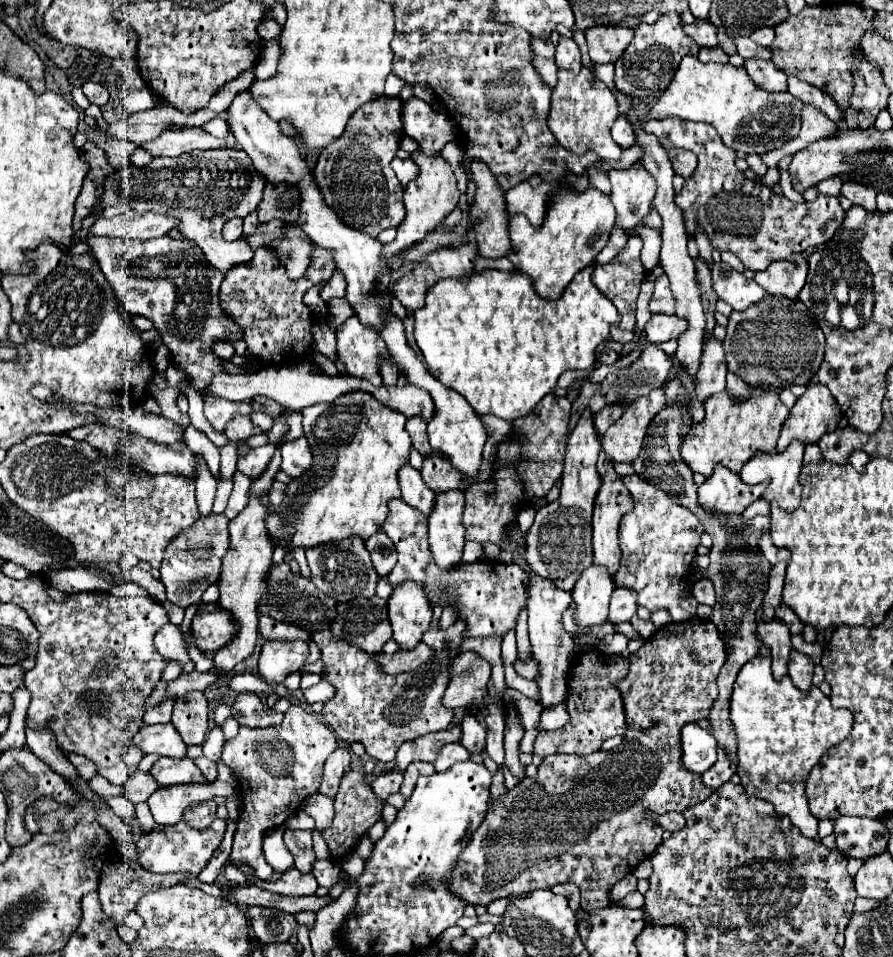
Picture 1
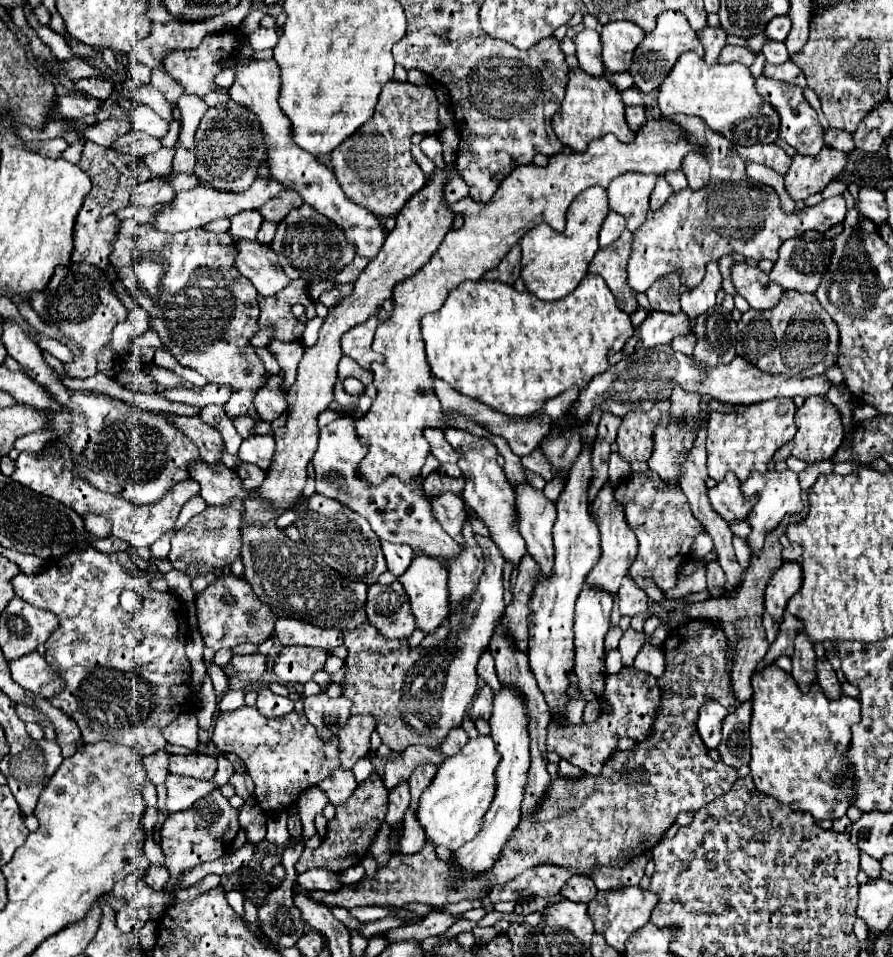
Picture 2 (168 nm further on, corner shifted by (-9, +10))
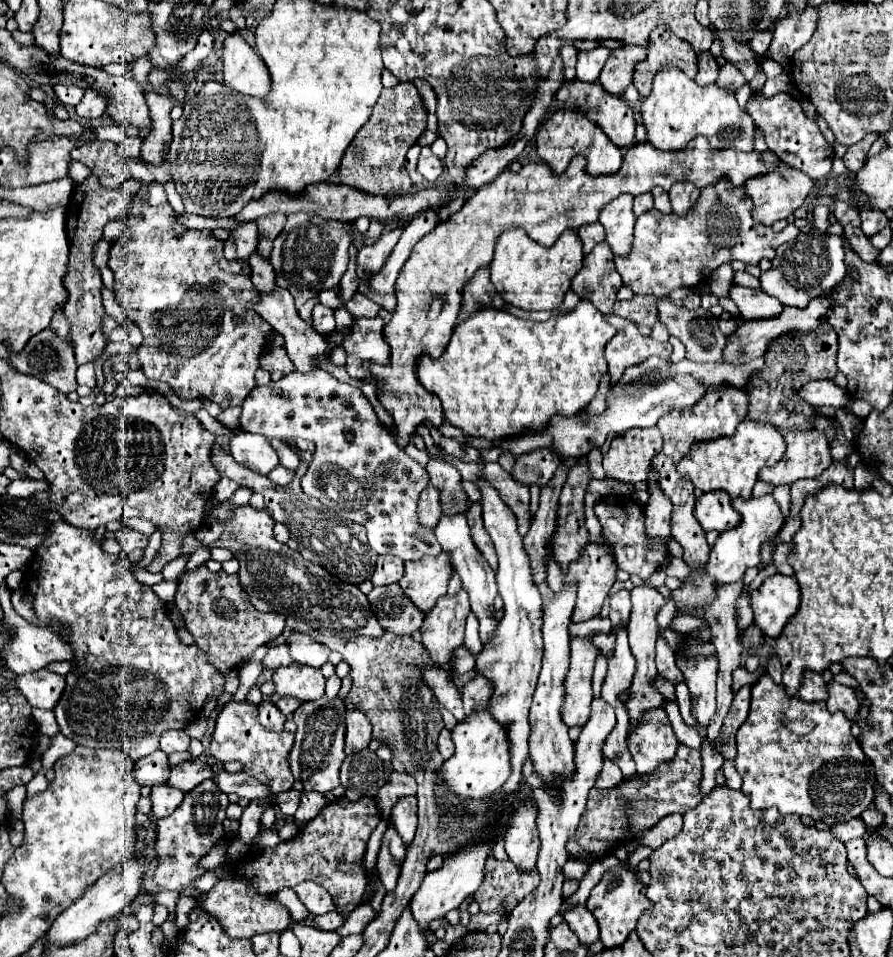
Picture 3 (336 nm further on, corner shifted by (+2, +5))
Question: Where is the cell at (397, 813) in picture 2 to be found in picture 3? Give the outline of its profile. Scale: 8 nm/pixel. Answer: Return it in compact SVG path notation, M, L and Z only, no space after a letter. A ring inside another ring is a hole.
M389 825L389 829L383 835L383 843L377 859L377 871L385 891L393 891L393 887L397 885L397 877L401 871L401 863L405 861L405 853L407 849L403 847L401 837L393 829L393 825Z

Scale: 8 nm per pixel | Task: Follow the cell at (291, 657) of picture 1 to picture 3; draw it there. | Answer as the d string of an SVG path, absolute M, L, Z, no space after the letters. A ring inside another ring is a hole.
M293 663L289 667L279 667L273 673L275 691L279 695L289 695L299 701L315 701L325 695L325 677L319 669Z

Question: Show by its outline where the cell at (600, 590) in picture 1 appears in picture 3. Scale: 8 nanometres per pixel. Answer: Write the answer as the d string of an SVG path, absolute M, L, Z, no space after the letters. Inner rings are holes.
M571 639L571 665L565 677L565 705L561 709L561 719L567 727L583 727L589 719L593 667L595 649L589 639Z

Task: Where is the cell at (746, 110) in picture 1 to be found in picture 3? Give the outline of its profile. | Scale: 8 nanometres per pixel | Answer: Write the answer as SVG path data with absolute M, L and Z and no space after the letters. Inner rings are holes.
M673 65L655 75L651 95L641 101L641 123L647 131L647 141L661 151L683 151L699 135L707 137L715 149L753 149L753 119L739 109L735 95L717 85L699 87Z

